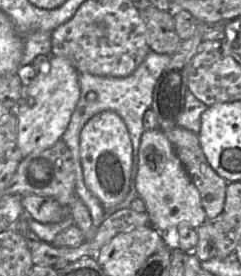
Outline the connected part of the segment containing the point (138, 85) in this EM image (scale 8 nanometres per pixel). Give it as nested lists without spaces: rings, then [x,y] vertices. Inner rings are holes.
[[[150,49],[142,63],[131,75],[127,77],[103,77],[92,75],[90,73],[79,73],[78,75],[80,84],[80,98],[71,115],[69,125],[61,139],[66,143],[72,154],[76,175],[76,194],[85,204],[90,213],[93,224],[96,227],[103,222],[107,213],[106,208],[102,205],[99,199],[93,195],[84,182],[79,155],[80,133],[87,121],[94,115],[103,111],[116,112],[123,119],[132,142],[133,155],[130,180],[135,182],[138,170],[138,150],[141,136],[145,131],[143,126],[143,116],[148,109],[151,109],[154,87],[159,77],[169,65],[171,59],[172,55],[159,54]]]

